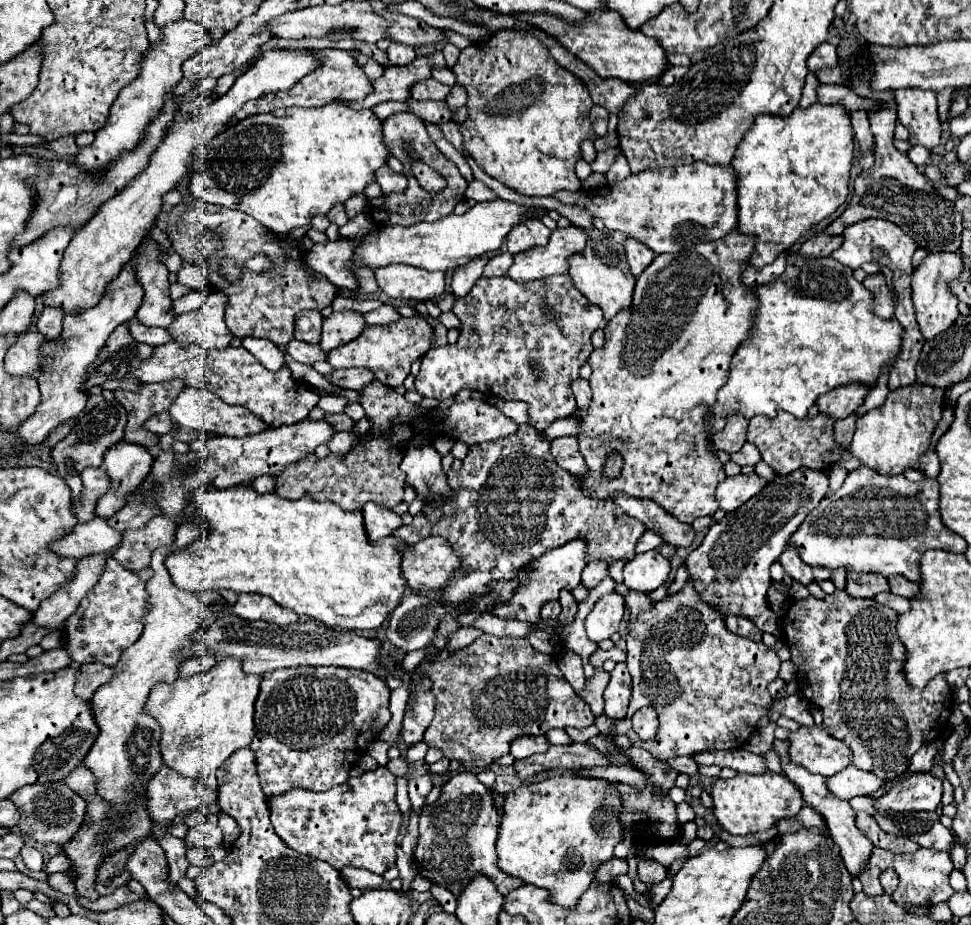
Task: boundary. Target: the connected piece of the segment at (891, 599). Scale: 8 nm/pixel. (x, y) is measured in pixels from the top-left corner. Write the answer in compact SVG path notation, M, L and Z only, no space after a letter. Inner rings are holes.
M890 592L876 594L874 600L880 602L880 604L886 604L888 608L898 610L898 612L906 612L906 610L910 608L910 600L906 600L906 598L902 598L902 596L894 596L894 594L890 594Z

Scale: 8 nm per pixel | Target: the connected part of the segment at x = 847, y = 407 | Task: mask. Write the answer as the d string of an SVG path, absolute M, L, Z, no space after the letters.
M840 386L840 390L832 390L828 394L822 394L816 404L822 414L830 414L836 420L842 420L856 412L868 394L868 386Z

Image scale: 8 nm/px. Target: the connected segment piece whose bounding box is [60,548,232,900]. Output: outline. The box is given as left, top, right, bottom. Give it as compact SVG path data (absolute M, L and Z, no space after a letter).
M170 548L156 550L152 554L150 568L154 570L154 578L146 584L148 612L144 616L142 636L128 650L124 650L122 658L114 666L116 674L112 676L112 682L100 686L90 700L100 734L82 764L92 770L96 778L96 794L100 794L100 798L106 798L106 802L110 802L110 812L104 822L84 820L84 826L80 826L76 838L60 846L60 850L72 866L70 872L74 876L76 892L92 900L98 898L94 884L96 884L98 868L104 862L104 858L152 834L154 822L148 818L146 782L162 766L162 754L160 754L162 728L152 716L142 712L148 692L158 682L174 682L178 678L178 662L180 662L178 648L192 646L192 634L200 626L212 624L214 620L222 618L232 610L230 606L226 606L220 594L216 594L216 602L212 606L210 604L204 606L198 594L176 588L164 566L164 558L168 552Z

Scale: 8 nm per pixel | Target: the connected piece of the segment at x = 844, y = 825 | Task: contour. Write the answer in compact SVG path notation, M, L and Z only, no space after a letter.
M776 740L774 742L774 750L780 754L780 760L782 760L782 768L784 768L784 774L796 784L796 788L802 792L802 798L806 804L810 804L816 812L822 814L826 826L828 826L828 832L830 836L834 838L834 842L840 846L840 856L844 860L844 866L848 868L848 872L856 878L860 874L860 870L864 870L864 866L868 864L868 858L872 854L872 842L860 834L860 830L856 828L854 824L854 816L856 812L852 810L850 802L848 800L840 800L836 798L828 788L826 788L826 778L824 776L818 776L818 774L812 774L808 770L804 770L802 766L796 766L790 758L788 758L788 742L786 740Z

